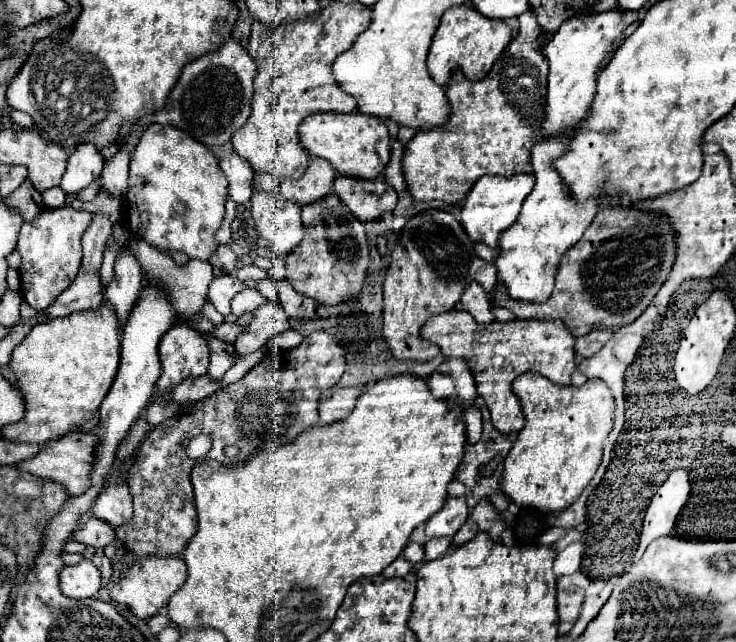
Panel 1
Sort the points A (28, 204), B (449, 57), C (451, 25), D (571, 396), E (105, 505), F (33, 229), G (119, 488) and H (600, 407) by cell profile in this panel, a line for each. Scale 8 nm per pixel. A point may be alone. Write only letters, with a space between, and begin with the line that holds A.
A
B C
D H
E G
F

